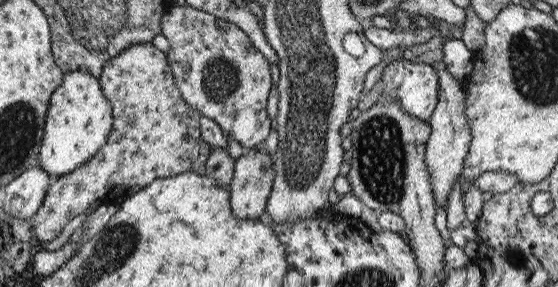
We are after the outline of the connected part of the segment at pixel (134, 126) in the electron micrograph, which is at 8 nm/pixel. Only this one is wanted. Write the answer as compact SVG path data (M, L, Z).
M151 41L127 46L104 63L98 77L104 98L112 107L112 128L99 151L79 167L59 176L48 188L32 220L32 233L37 246L55 239L59 231L74 216L83 213L91 203L118 206L155 178L168 178L183 172L199 175L206 173L205 162L209 147L200 136L199 113L184 102L169 71L166 55L157 50Z

